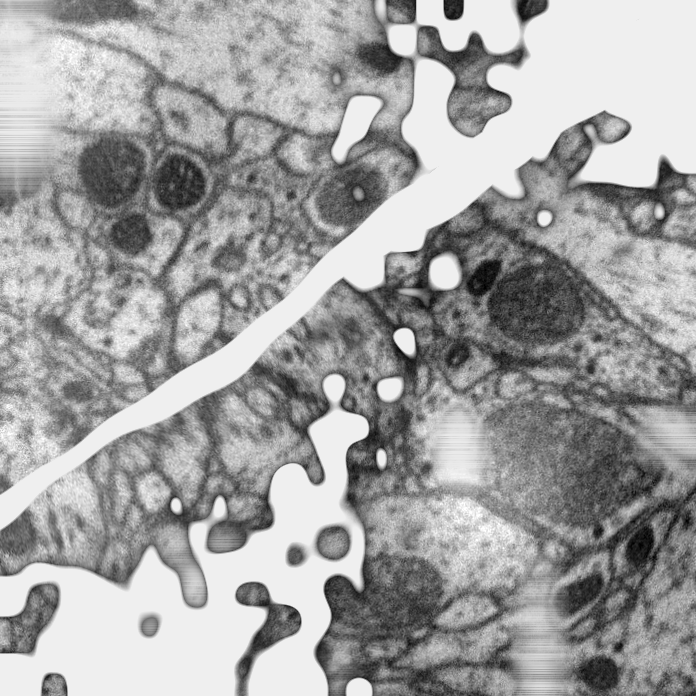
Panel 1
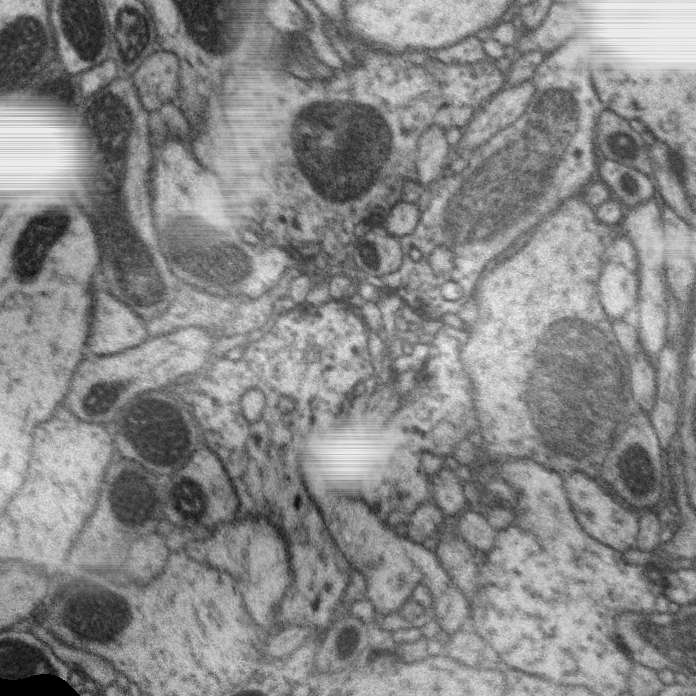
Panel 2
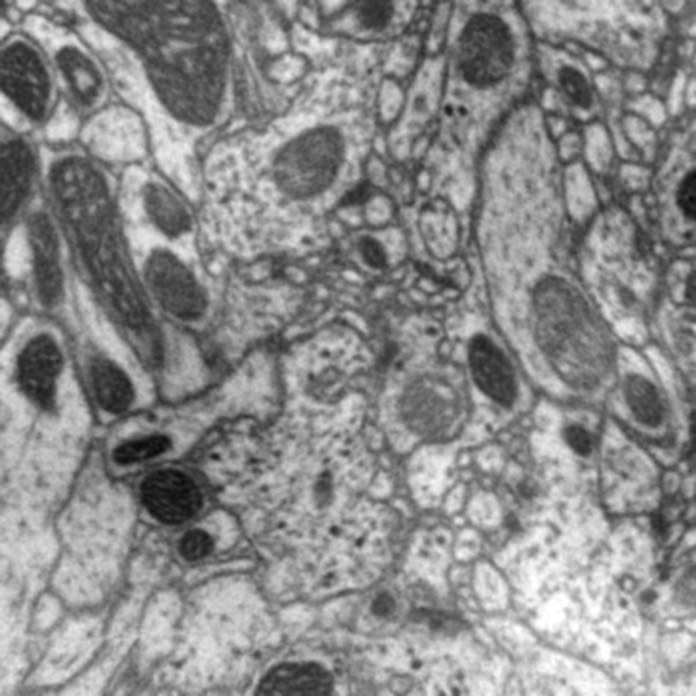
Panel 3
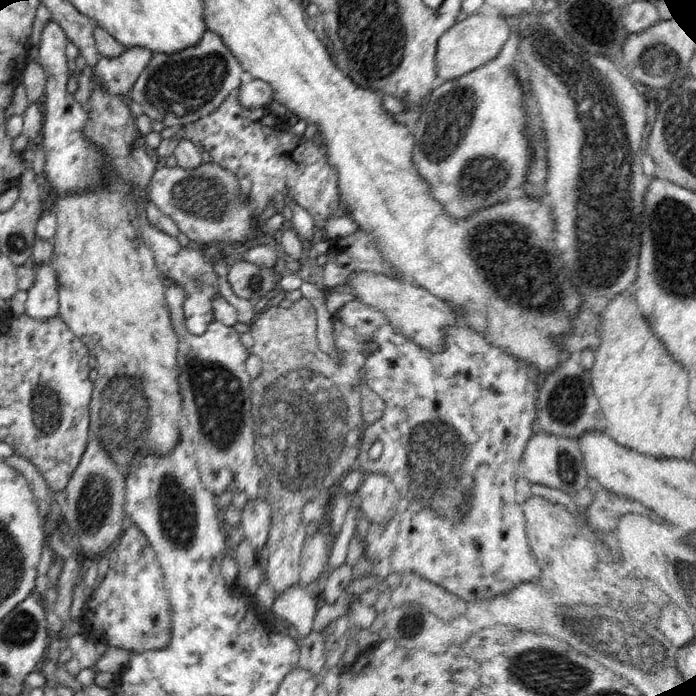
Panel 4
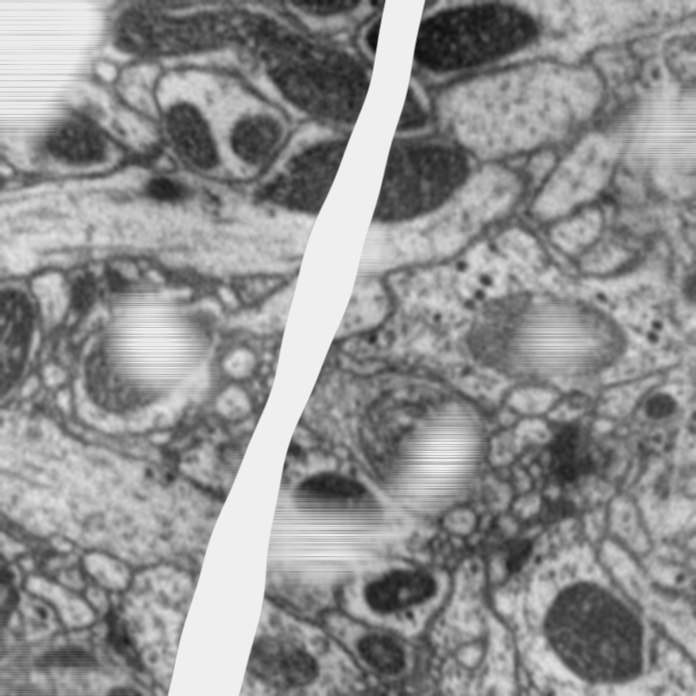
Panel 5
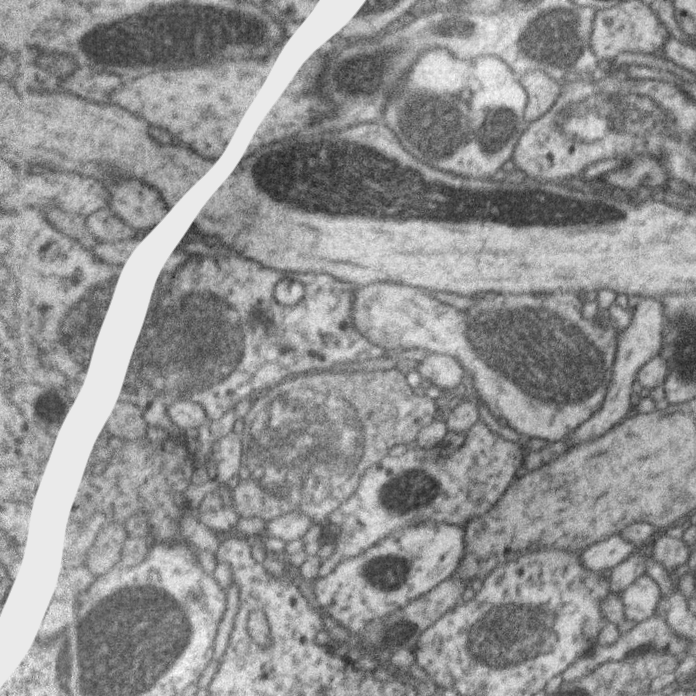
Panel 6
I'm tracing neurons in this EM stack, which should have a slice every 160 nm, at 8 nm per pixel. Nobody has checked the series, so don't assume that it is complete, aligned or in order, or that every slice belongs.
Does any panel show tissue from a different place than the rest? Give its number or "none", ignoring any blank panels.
none

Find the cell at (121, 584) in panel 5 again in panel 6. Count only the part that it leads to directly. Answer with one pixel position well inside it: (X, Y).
(611, 552)

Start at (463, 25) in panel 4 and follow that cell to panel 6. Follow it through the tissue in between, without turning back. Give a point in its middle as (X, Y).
(544, 92)

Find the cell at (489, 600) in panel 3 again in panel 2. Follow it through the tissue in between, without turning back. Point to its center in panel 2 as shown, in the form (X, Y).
(391, 568)

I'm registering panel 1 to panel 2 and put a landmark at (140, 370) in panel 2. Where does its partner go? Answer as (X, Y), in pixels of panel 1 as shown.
(233, 161)

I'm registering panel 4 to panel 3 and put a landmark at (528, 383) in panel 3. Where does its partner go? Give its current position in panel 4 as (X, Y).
(204, 450)

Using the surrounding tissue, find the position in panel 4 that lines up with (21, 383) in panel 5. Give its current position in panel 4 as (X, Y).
(161, 117)

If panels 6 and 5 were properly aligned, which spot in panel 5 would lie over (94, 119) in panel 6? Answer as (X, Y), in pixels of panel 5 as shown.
(596, 110)

